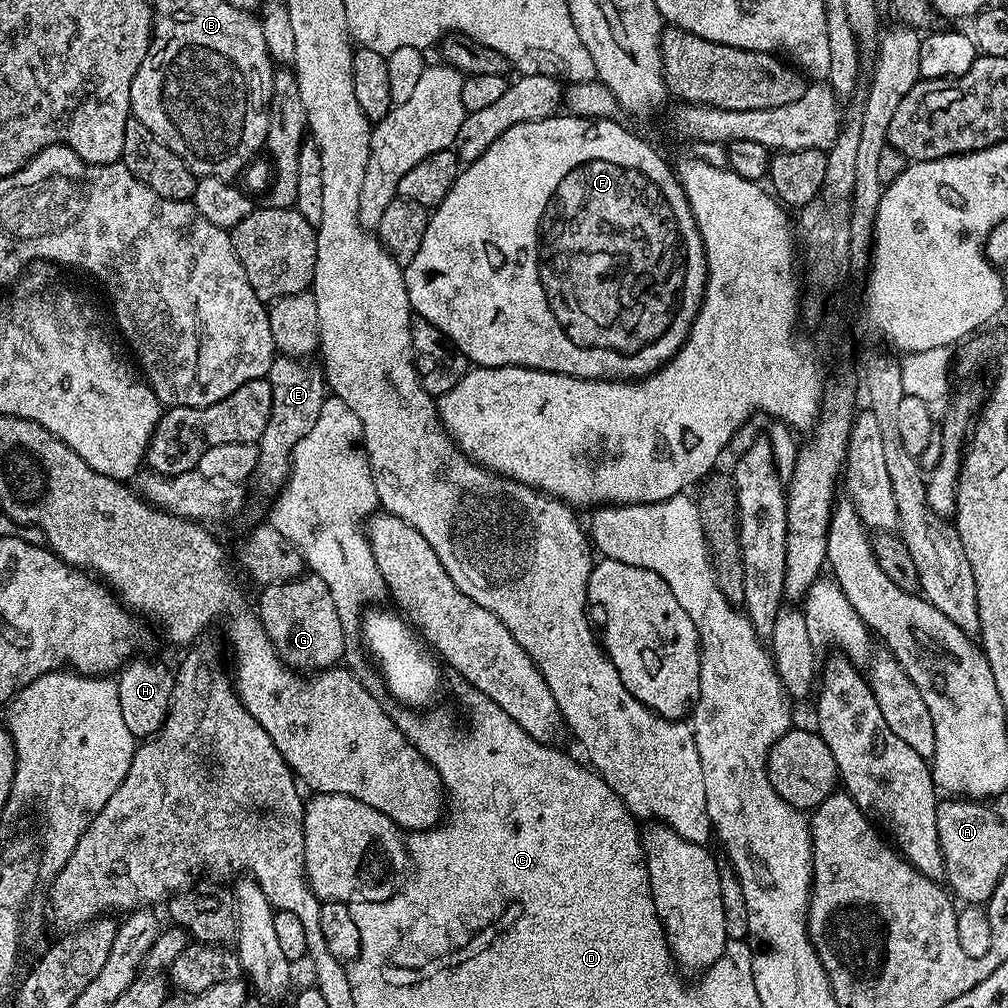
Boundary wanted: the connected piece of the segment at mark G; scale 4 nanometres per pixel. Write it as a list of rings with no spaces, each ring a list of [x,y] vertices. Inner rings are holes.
[[[305,574],[296,580],[267,585],[260,596],[260,625],[276,648],[280,661],[300,674],[315,674],[337,667],[344,656],[346,625],[334,606],[334,598],[315,574]]]

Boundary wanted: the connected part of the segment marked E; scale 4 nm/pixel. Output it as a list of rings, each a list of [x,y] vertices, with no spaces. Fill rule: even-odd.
[[[277,355],[273,360],[266,379],[270,382],[272,405],[270,406],[270,422],[266,422],[266,430],[259,440],[260,457],[254,473],[254,485],[260,492],[275,493],[283,487],[288,479],[292,461],[292,451],[310,430],[314,430],[314,422],[324,412],[326,399],[326,381],[324,373],[304,358]]]

